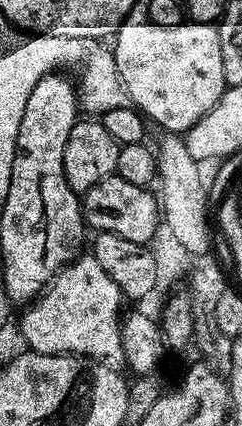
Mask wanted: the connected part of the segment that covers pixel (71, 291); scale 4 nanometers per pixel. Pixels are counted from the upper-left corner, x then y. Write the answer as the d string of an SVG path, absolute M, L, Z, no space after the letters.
M80 256L75 261L69 263L68 266L63 267L56 274L55 279L43 289L42 294L24 309L27 311L24 312L23 319L19 322L19 330L23 333L24 340L27 341L26 349L37 354L78 354L82 357L96 360L115 360L111 358L117 358L119 360L123 358L122 332L120 330L121 313L119 314L119 309L122 308L123 304L125 304L125 297L122 291L119 290L118 284L110 278L108 272L105 272L105 269L101 268L101 264L97 262L95 257Z

